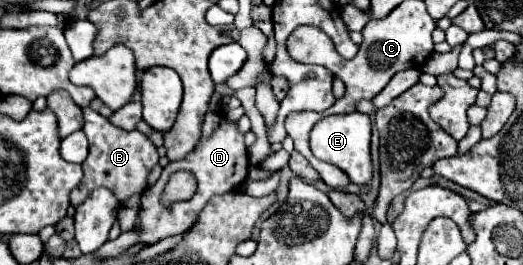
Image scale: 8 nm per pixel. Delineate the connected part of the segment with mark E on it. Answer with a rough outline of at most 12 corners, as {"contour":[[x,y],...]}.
{"contour":[[368,114],[326,116],[312,128],[318,160],[354,184],[372,180]]}

